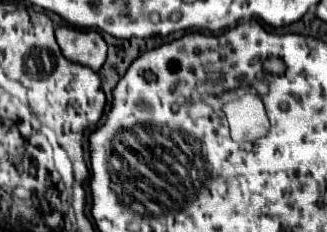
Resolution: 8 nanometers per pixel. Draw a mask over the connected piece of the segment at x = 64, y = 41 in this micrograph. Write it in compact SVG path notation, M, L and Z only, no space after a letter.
M58 27L56 39L64 57L78 65L86 65L92 71L98 71L106 61L106 41L98 31Z

